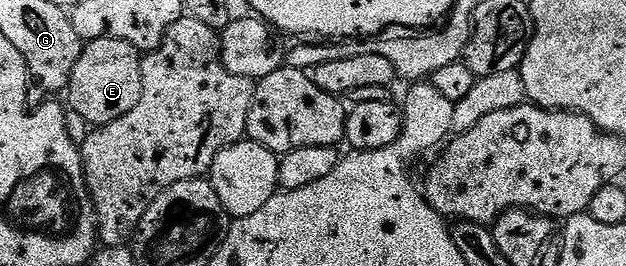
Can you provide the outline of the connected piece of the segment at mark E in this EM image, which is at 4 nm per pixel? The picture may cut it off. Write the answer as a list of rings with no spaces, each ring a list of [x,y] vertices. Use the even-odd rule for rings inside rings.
[[[100,38],[84,43],[75,72],[71,72],[68,109],[79,112],[93,128],[111,124],[111,120],[119,120],[119,116],[127,116],[127,112],[139,104],[143,92],[142,57],[142,51],[136,50],[127,40]]]

